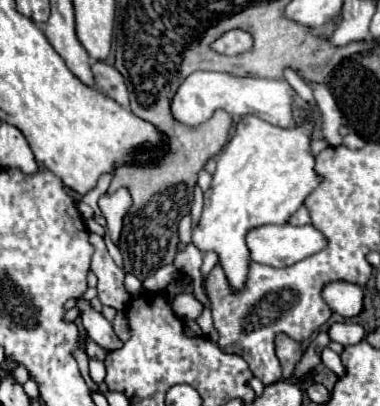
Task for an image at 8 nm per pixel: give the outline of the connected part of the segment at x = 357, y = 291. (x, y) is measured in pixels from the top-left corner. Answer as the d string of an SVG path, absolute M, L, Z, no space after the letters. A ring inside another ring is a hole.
M336 280L336 282L328 282L324 286L322 298L332 308L332 312L336 312L336 314L340 314L344 318L352 318L352 316L362 312L364 292L362 292L362 288L358 284Z

